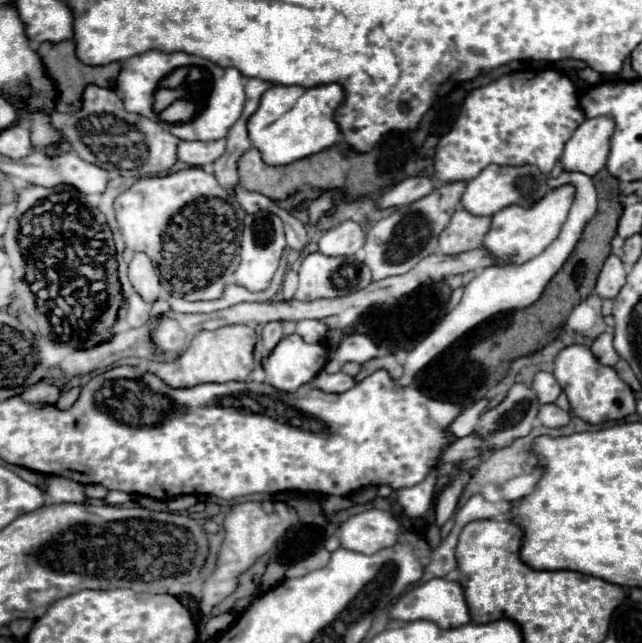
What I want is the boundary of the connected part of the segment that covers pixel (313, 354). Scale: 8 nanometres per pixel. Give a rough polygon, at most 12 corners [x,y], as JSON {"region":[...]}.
{"region":[[282,339],[264,359],[266,383],[294,393],[326,363],[328,349]]}

